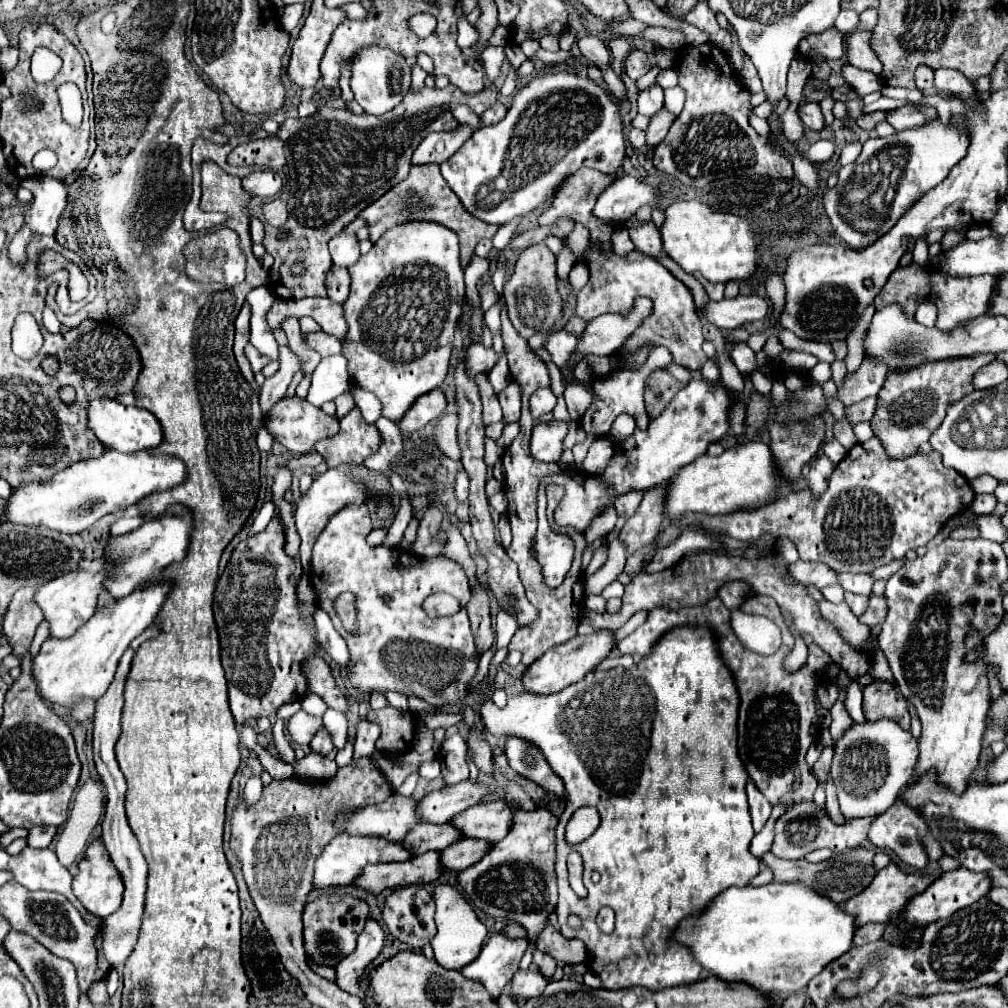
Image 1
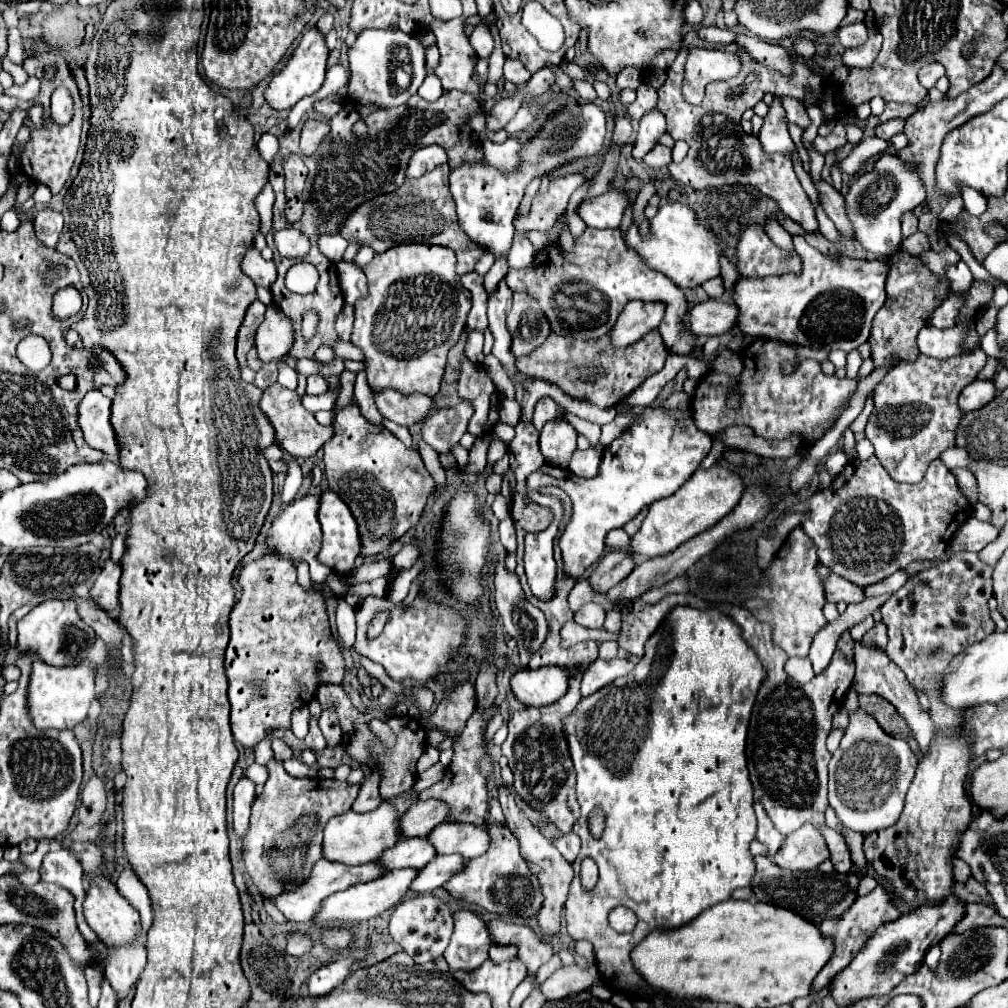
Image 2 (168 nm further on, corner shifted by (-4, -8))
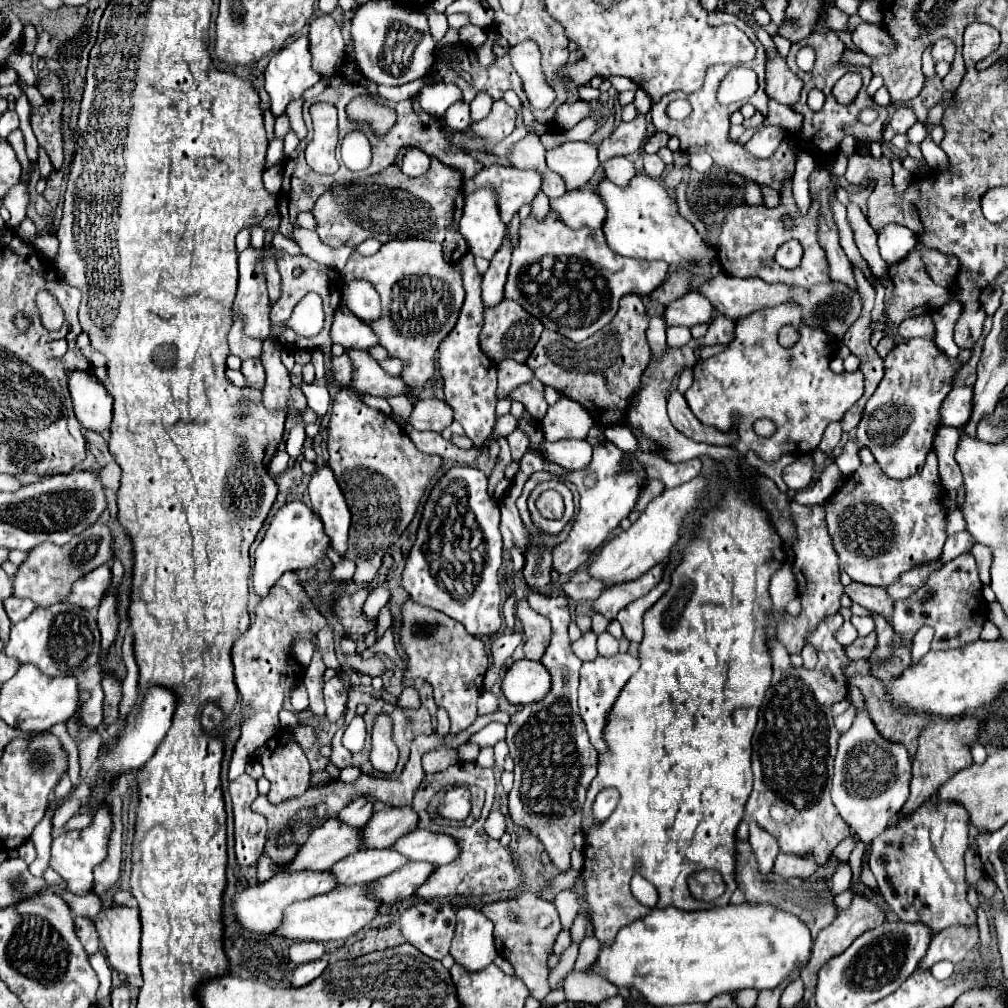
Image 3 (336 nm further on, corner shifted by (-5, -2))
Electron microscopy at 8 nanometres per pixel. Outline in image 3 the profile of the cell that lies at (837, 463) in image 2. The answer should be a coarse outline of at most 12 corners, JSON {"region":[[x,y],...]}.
{"region":[[841,422],[827,426],[818,448],[826,454],[841,440]]}

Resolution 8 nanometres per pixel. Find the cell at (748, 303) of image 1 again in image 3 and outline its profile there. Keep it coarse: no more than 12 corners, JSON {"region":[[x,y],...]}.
{"region":[[689,292],[665,306],[667,326],[711,322],[711,304]]}

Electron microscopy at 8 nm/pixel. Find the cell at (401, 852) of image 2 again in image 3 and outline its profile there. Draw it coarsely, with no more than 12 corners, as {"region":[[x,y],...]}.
{"region":[[391,848],[357,850],[331,866],[337,884],[369,884],[407,864]]}

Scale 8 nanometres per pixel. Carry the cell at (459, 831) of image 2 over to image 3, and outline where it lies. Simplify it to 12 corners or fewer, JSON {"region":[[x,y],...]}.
{"region":[[413,830],[391,848],[409,862],[449,864],[459,848],[451,836]]}

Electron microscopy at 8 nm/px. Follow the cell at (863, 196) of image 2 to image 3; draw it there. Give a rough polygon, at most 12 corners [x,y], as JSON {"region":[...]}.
{"region":[[889,224],[879,232],[881,258],[893,266],[917,246],[917,236]]}

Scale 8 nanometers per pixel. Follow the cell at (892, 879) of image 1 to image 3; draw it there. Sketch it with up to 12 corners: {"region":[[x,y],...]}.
{"region":[[855,896],[819,932],[801,970],[805,990],[857,936],[885,922],[875,902]]}

